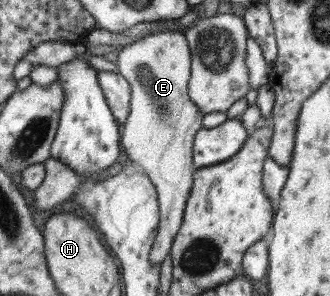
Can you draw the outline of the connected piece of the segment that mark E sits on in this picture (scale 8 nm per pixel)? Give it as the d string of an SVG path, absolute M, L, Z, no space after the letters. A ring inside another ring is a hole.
M158 31L126 41L126 47L118 50L117 56L112 57L119 74L128 82L130 89L128 115L120 126L119 146L124 160L138 165L154 185L159 221L148 261L152 265L161 266L164 257L169 253L174 235L179 230L184 204L192 186L192 174L196 170L192 165L192 138L202 126L202 111L190 101L186 92L191 64L189 48L182 32Z

